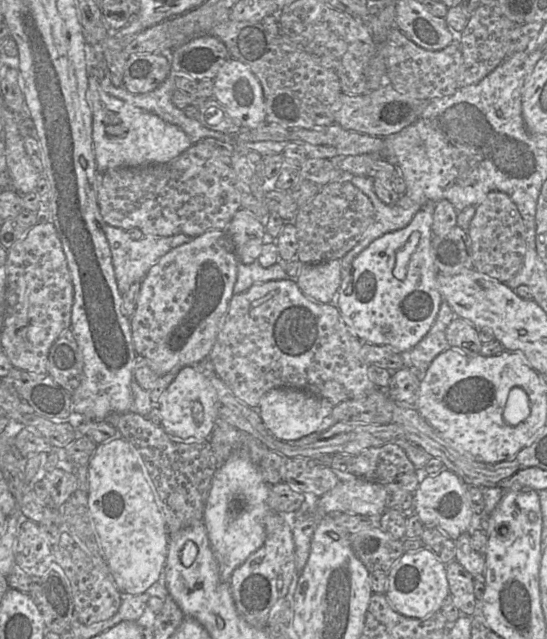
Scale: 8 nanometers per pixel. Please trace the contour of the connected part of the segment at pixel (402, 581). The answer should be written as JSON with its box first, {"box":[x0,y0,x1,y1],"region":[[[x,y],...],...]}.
{"box":[387,547,450,619],"region":[[[427,547],[417,552],[405,552],[387,577],[387,600],[396,612],[409,618],[423,619],[441,610],[445,598],[450,594],[446,565]]]}

